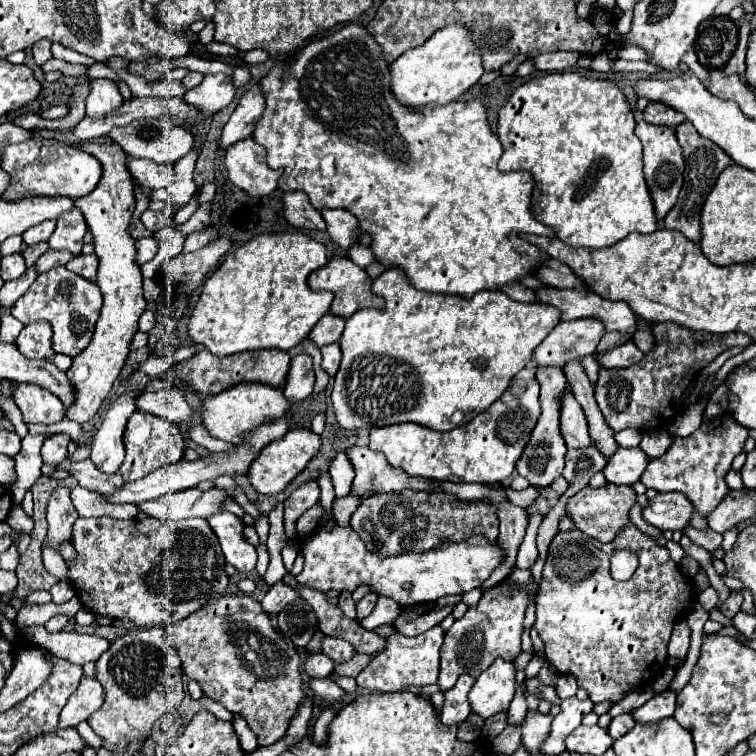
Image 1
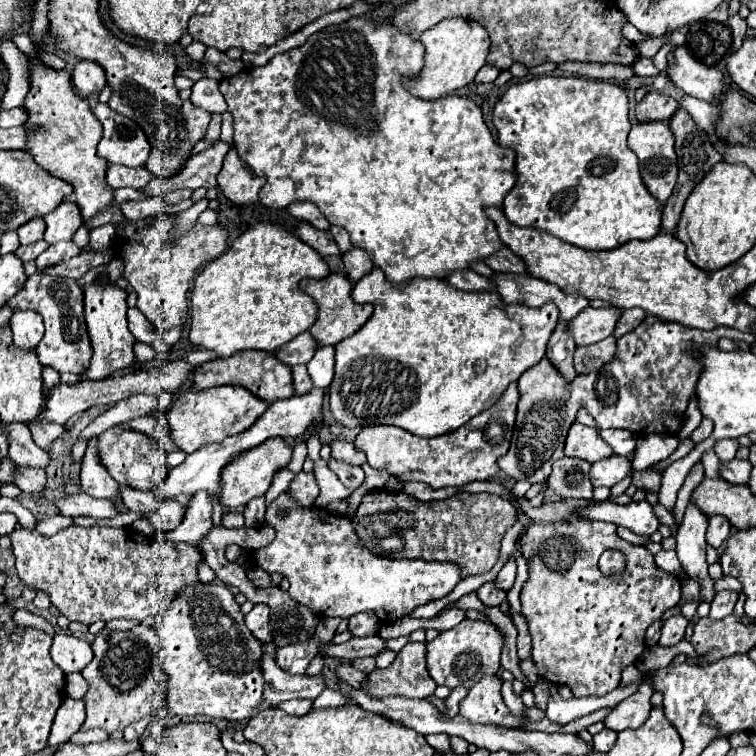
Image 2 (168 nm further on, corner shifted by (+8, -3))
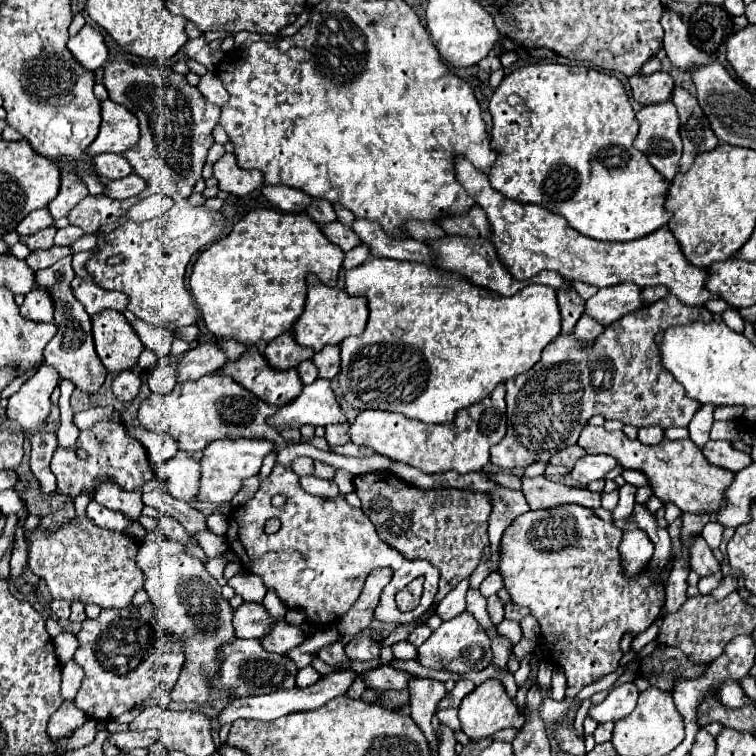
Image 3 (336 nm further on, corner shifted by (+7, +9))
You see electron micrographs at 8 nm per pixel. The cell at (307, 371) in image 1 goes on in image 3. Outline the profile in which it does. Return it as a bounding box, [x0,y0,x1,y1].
[297,360,317,384]

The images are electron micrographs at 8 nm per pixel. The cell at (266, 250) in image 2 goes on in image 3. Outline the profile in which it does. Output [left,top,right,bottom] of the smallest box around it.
[189,208,345,346]

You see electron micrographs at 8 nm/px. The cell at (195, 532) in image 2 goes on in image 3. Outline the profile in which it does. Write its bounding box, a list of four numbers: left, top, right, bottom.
[155,452,199,504]

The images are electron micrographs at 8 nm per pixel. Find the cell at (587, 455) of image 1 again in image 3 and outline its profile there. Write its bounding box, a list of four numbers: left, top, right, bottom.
[551,444,585,468]

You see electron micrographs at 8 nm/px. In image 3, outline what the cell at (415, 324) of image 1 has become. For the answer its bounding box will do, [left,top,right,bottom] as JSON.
[339,258,561,424]

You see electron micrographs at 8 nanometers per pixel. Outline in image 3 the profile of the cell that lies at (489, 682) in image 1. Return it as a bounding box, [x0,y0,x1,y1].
[459,680,523,742]

